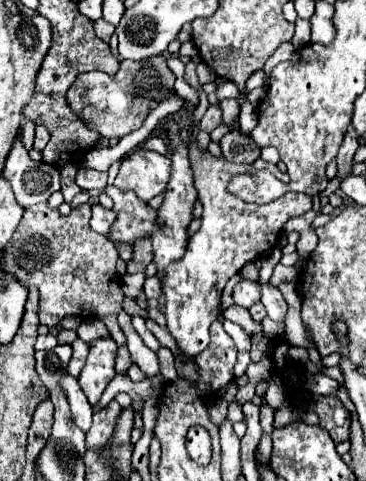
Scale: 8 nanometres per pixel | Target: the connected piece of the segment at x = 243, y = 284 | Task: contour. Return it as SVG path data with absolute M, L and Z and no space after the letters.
M241 280L233 290L233 300L243 308L251 308L255 302L261 300L261 282Z

